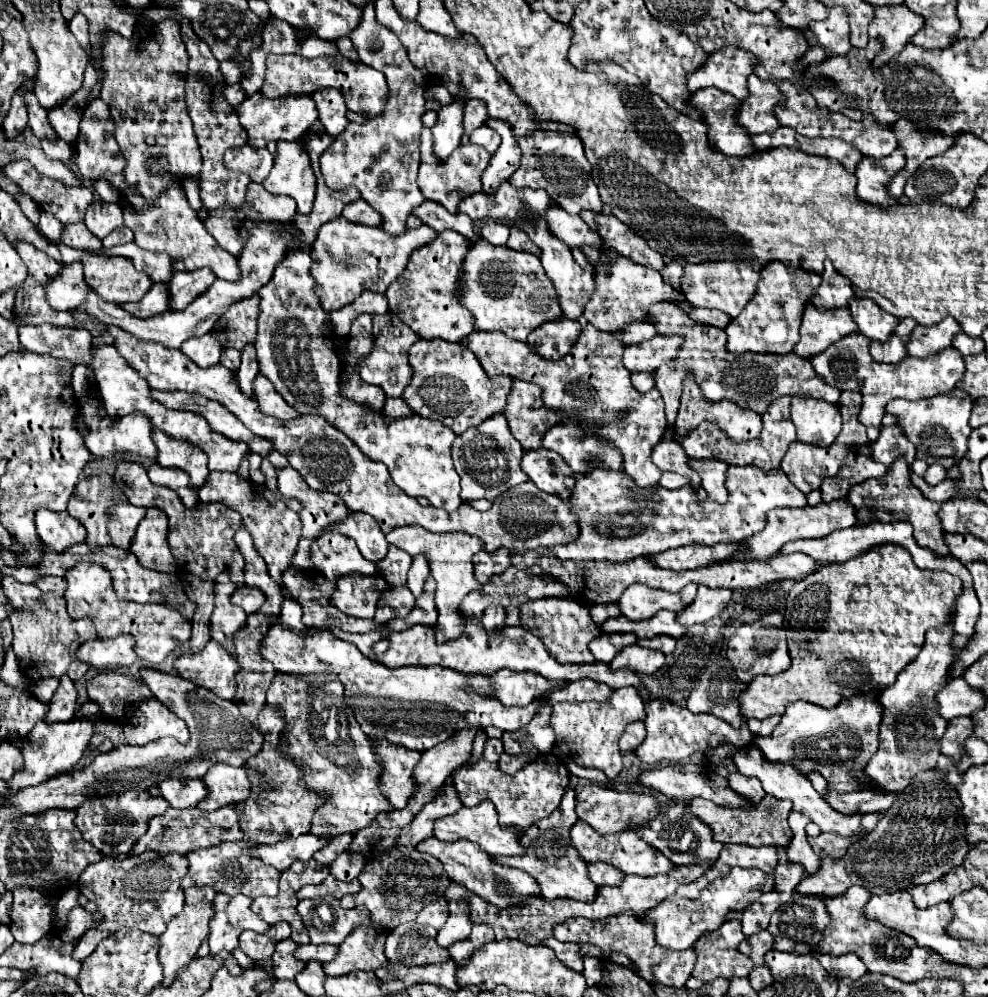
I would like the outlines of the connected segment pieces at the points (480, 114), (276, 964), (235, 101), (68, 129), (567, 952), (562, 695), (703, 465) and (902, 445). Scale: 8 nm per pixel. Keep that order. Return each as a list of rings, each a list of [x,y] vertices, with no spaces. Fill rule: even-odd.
[[[469,100],[463,110],[465,110],[465,118],[463,118],[465,134],[471,134],[479,124],[483,124],[488,118],[486,104],[481,100]]]
[[[287,938],[287,940],[283,940],[283,942],[279,942],[279,944],[275,946],[275,952],[273,952],[273,976],[275,976],[275,978],[293,980],[295,974],[299,974],[299,972],[303,970],[305,962],[297,960],[297,958],[293,956],[293,952],[295,952],[297,946],[299,946],[299,944],[293,942],[291,938]]]
[[[241,84],[227,86],[227,88],[223,90],[223,94],[225,94],[227,102],[231,102],[231,106],[239,106],[239,104],[243,104],[243,100],[247,98],[245,92],[243,92],[243,88],[241,88]]]
[[[91,62],[87,66],[87,72],[85,72],[85,82],[81,86],[81,90],[77,94],[73,94],[71,100],[67,100],[63,104],[63,108],[53,108],[47,112],[49,116],[49,122],[55,130],[55,134],[59,138],[63,138],[65,142],[73,142],[73,138],[77,138],[77,132],[79,132],[79,114],[81,114],[81,102],[83,102],[83,94],[87,94],[87,88],[91,88],[91,84],[95,84],[95,74],[91,74]]]
[[[547,938],[543,944],[547,944],[555,956],[565,964],[569,966],[571,970],[577,970],[581,972],[583,970],[583,958],[579,956],[579,944],[573,944],[573,942],[559,942],[557,938]]]
[[[577,680],[571,682],[567,688],[551,694],[549,704],[555,702],[585,702],[585,700],[597,700],[597,702],[607,702],[611,696],[611,688],[595,682],[595,680]]]
[[[689,460],[689,466],[701,476],[701,488],[715,498],[717,502],[727,502],[727,488],[725,488],[725,470],[727,464],[721,462],[697,462]]]
[[[899,426],[881,428],[877,442],[873,442],[871,458],[883,462],[885,466],[891,466],[899,456],[905,456],[907,464],[911,464],[915,460],[915,446],[907,440]]]

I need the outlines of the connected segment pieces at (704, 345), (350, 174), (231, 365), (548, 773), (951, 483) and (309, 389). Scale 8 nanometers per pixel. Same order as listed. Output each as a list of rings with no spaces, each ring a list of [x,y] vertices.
[[[665,304],[663,306],[655,306],[655,322],[653,326],[657,328],[657,332],[661,336],[671,336],[677,334],[681,338],[685,338],[683,348],[679,350],[679,358],[673,362],[667,362],[663,366],[659,366],[655,370],[655,388],[661,392],[663,400],[665,400],[665,412],[667,412],[667,422],[669,426],[673,426],[675,418],[677,418],[677,408],[679,408],[679,398],[681,398],[681,390],[683,390],[683,378],[687,374],[687,370],[691,370],[695,374],[697,384],[701,386],[703,394],[711,400],[719,400],[719,398],[729,398],[731,402],[743,406],[743,408],[751,408],[759,414],[763,414],[767,410],[767,406],[771,404],[771,400],[779,398],[779,396],[791,396],[791,392],[799,392],[799,396],[811,396],[811,398],[821,398],[827,400],[831,404],[837,404],[841,390],[837,390],[835,386],[829,386],[823,382],[823,378],[819,378],[819,374],[813,370],[811,362],[807,358],[799,358],[797,354],[785,354],[785,356],[771,356],[771,354],[731,354],[725,344],[725,332],[715,328],[715,326],[707,326],[707,324],[691,324],[689,316],[679,310],[677,306]]]
[[[373,2],[363,6],[359,26],[349,34],[359,60],[385,74],[389,94],[387,104],[379,116],[359,126],[351,122],[347,130],[321,156],[321,174],[331,190],[345,190],[355,186],[361,196],[383,216],[383,230],[389,234],[403,234],[405,220],[411,210],[425,202],[417,186],[419,170],[419,138],[421,116],[425,112],[425,78],[411,64],[405,46],[399,38],[375,18]]]
[[[225,348],[221,352],[221,364],[229,370],[237,370],[239,368],[239,362],[241,362],[241,352],[239,350],[233,350],[233,348]]]
[[[487,738],[483,758],[451,774],[455,790],[464,806],[474,807],[480,800],[491,800],[497,808],[499,822],[503,826],[527,830],[533,822],[549,816],[559,806],[563,792],[569,788],[569,770],[559,756],[541,754],[535,760],[529,760],[515,776],[509,776],[499,770],[501,754],[503,754],[503,742],[499,738]]]
[[[913,474],[913,480],[915,480],[915,486],[923,492],[923,496],[929,498],[929,500],[947,502],[947,500],[959,496],[959,484],[957,484],[955,480],[943,480],[943,482],[939,482],[937,486],[929,486],[923,478],[919,478],[919,476],[915,476],[915,474]]]
[[[291,250],[287,254],[287,260],[283,260],[271,282],[259,290],[261,298],[261,314],[259,314],[259,330],[257,330],[257,358],[259,358],[259,368],[261,374],[265,374],[275,390],[301,414],[319,414],[323,416],[329,424],[335,428],[343,430],[359,448],[365,456],[369,456],[375,462],[383,462],[389,468],[389,474],[393,482],[409,496],[423,496],[427,498],[433,506],[443,508],[443,510],[457,510],[461,504],[459,498],[459,474],[453,468],[451,462],[451,444],[455,440],[455,432],[447,430],[447,426],[439,422],[431,422],[427,418],[419,416],[403,416],[395,420],[387,420],[383,412],[371,412],[367,406],[351,402],[339,394],[339,384],[337,384],[337,374],[341,370],[339,358],[335,354],[335,334],[333,326],[329,324],[329,314],[321,308],[319,298],[315,296],[315,278],[309,274],[311,268],[311,258],[309,250]]]

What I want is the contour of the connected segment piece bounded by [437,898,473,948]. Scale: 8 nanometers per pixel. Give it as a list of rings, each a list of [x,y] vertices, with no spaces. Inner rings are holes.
[[[449,900],[449,920],[437,934],[439,946],[447,948],[451,942],[459,942],[471,934],[471,920],[469,920],[469,904],[461,900]]]

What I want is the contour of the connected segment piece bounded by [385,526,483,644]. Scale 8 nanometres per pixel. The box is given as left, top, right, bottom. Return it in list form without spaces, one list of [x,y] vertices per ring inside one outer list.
[[[399,526],[393,528],[387,536],[387,542],[397,546],[403,552],[409,554],[423,554],[429,562],[431,568],[431,576],[437,580],[437,594],[435,594],[435,602],[437,602],[437,610],[439,610],[439,622],[435,626],[437,630],[437,642],[447,642],[457,638],[463,632],[465,626],[465,616],[459,614],[457,606],[459,602],[479,586],[479,582],[475,580],[473,574],[473,562],[471,556],[479,550],[483,550],[483,542],[479,538],[471,538],[469,534],[463,532],[453,532],[453,534],[433,534],[429,530],[423,530],[419,526]]]

